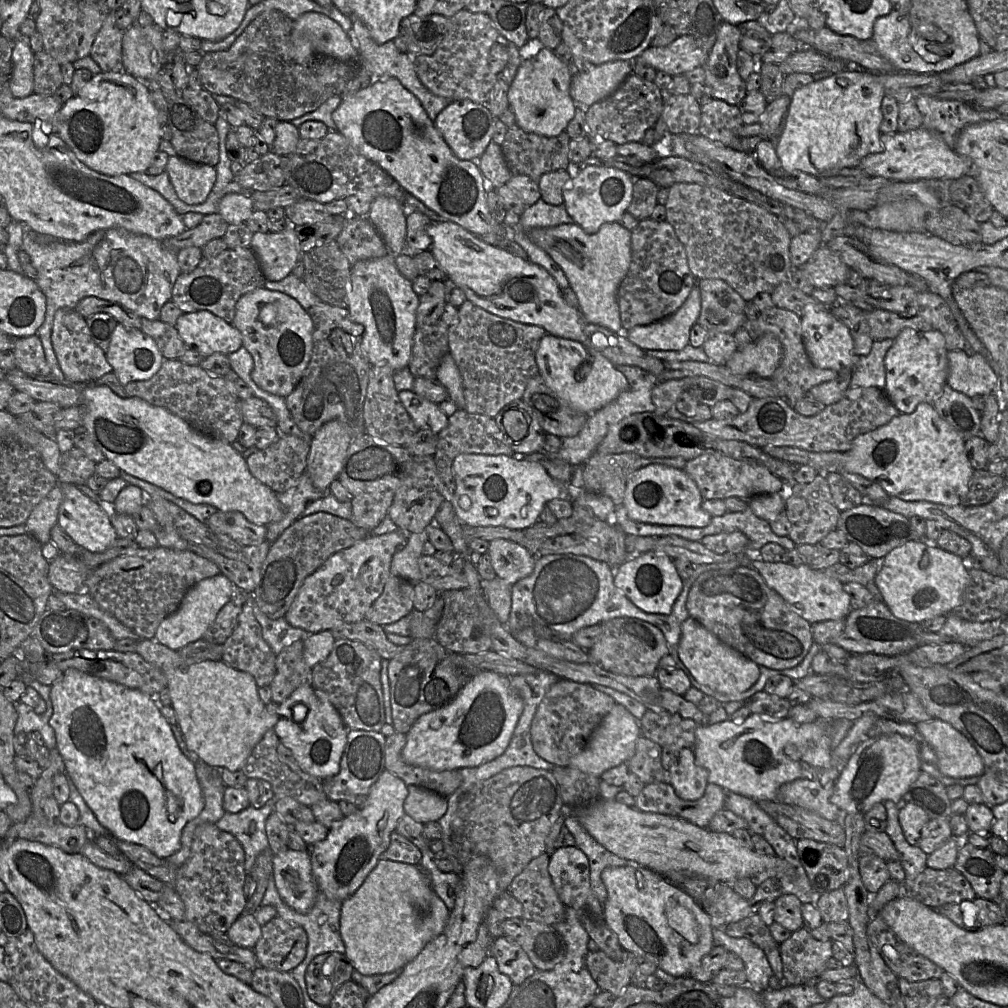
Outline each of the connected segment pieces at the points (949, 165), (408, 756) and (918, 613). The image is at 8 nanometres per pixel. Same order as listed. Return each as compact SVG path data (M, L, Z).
M920 127L908 132L881 134L883 151L865 156L858 168L868 176L890 181L946 180L952 181L971 174L972 161L952 150L938 134Z
M483 670L473 676L452 703L420 716L406 735L403 760L410 765L437 771L476 767L501 755L507 748L523 711L523 698L511 686L508 676Z
M909 541L883 558L873 582L882 595L882 601L895 617L911 623L922 623L951 614L961 604L968 584L968 569L966 560L941 550L936 543Z

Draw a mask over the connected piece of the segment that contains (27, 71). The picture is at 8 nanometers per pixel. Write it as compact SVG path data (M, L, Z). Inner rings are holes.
M20 36L12 49L13 70L8 87L15 98L24 98L34 93L34 54L29 45L29 36Z

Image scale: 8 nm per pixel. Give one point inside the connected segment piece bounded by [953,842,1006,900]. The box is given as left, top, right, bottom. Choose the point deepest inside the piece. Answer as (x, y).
(978, 865)

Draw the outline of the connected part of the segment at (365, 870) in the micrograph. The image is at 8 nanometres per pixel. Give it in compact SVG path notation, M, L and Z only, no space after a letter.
M384 770L372 785L365 802L357 806L359 810L336 822L323 841L309 847L313 876L320 891L343 902L358 890L388 848L391 834L405 815L404 801L407 796L408 785Z

